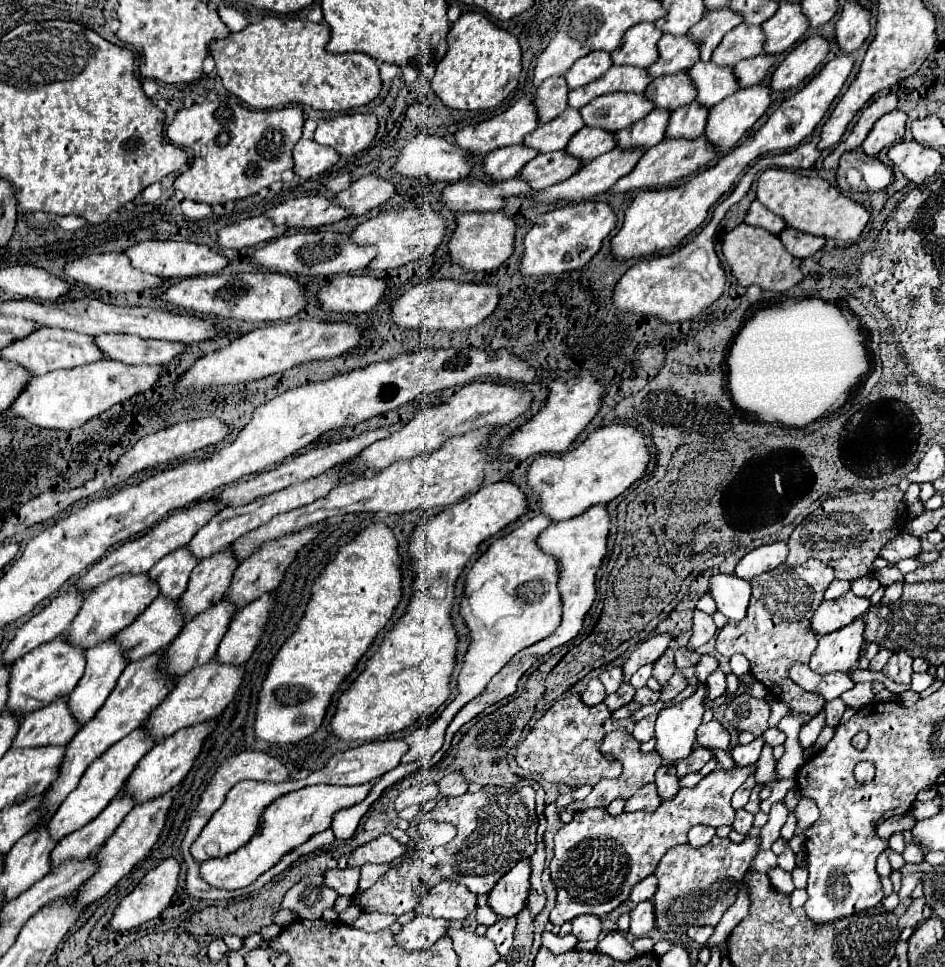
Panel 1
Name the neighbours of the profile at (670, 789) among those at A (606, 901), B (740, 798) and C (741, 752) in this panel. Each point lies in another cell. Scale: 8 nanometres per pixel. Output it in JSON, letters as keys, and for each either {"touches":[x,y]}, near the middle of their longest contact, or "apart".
{"A":{"touches":[674,797]},"B":"apart","C":"apart"}

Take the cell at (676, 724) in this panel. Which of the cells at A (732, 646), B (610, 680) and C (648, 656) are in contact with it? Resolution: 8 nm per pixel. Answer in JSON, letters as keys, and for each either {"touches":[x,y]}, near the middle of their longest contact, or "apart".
{"A":"apart","B":"apart","C":"apart"}

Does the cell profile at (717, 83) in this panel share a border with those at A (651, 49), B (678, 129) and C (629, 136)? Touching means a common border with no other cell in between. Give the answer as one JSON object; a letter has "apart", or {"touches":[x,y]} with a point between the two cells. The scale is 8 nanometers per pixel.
{"A":"apart","B":{"touches":[701,104]},"C":"apart"}

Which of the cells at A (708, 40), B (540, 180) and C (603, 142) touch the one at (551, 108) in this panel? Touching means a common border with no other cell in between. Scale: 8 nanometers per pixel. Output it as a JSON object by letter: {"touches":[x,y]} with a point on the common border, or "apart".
{"A":"apart","B":"apart","C":"apart"}

